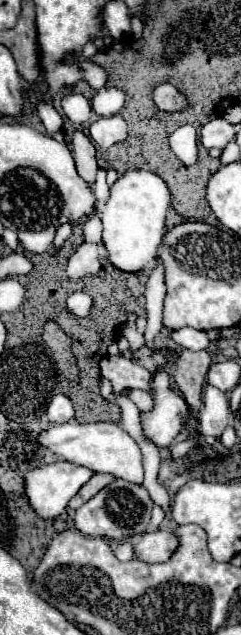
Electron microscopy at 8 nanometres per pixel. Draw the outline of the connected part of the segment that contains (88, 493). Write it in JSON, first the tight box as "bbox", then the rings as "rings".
{"bbox":[69,473,115,509],"rings":[[[95,473],[83,487],[81,487],[81,493],[77,493],[71,501],[69,501],[69,507],[71,509],[79,509],[83,503],[87,503],[91,497],[95,497],[103,487],[107,487],[111,481],[115,481],[113,475],[105,475],[105,473]]]}

